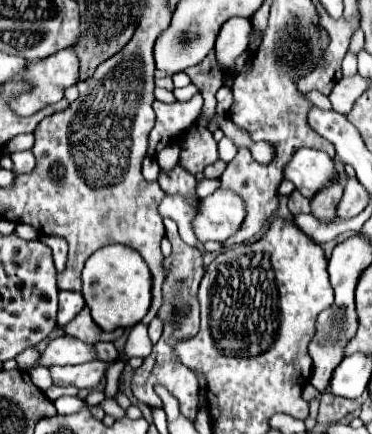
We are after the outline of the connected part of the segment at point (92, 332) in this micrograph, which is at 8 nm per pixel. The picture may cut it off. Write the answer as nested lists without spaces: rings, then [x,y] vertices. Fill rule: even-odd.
[[[83,307],[83,311],[75,317],[75,321],[67,323],[67,327],[63,327],[63,331],[71,337],[81,339],[83,343],[95,345],[99,341],[117,341],[123,335],[123,329],[115,329],[111,333],[105,333],[101,327],[95,325],[95,321],[91,319],[87,307]]]

